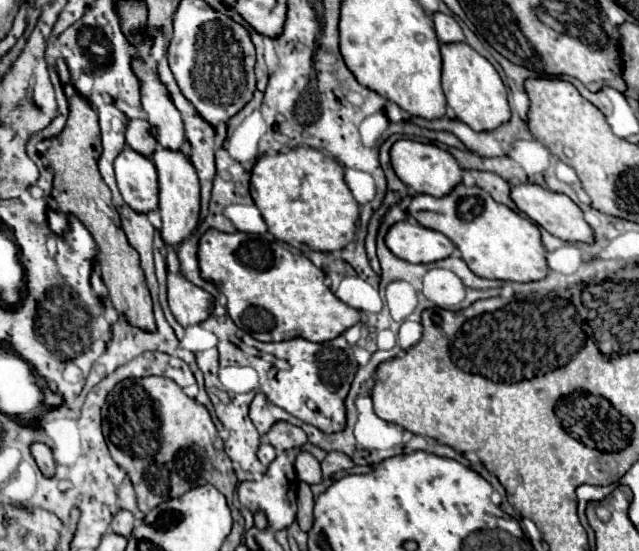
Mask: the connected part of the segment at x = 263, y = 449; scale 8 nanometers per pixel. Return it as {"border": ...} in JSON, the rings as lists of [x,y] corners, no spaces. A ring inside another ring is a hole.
{"border":[[[264,442],[264,444],[260,444],[260,448],[258,448],[258,458],[260,458],[260,462],[262,462],[264,466],[268,466],[268,464],[276,458],[276,452],[274,452],[274,448],[272,448],[268,442]]]}

